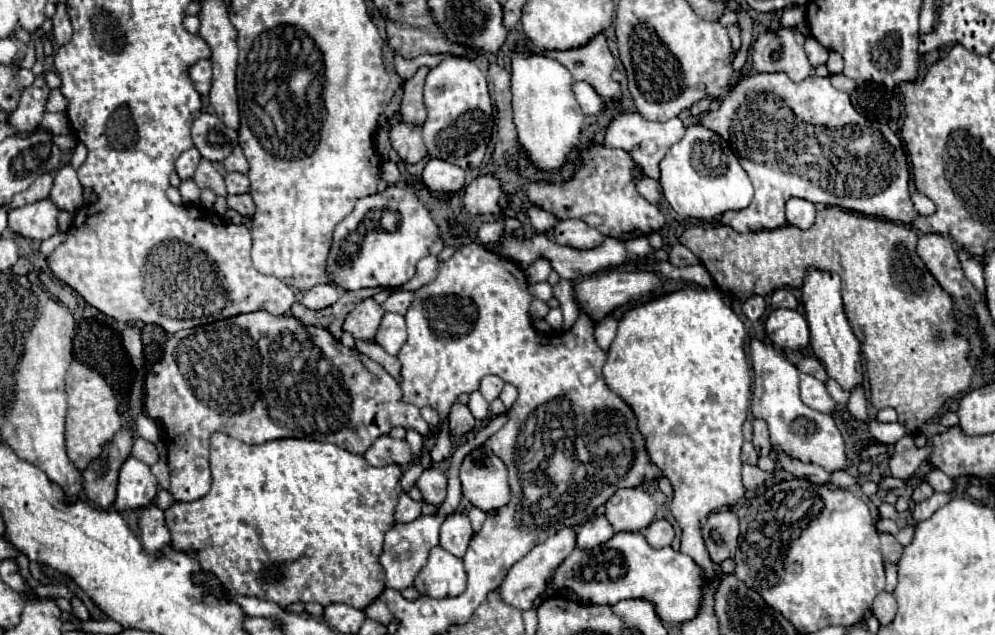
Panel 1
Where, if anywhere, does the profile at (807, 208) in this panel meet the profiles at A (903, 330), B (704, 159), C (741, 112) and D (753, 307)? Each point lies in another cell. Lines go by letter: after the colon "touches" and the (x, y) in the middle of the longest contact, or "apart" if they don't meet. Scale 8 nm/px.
A: touches (802, 228)
B: apart
C: touches (795, 197)
D: apart

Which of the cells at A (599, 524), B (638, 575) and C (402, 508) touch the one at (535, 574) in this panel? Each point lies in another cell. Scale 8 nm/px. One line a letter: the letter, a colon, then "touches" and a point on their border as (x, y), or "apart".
A: touches (576, 536)
B: touches (552, 571)
C: apart

